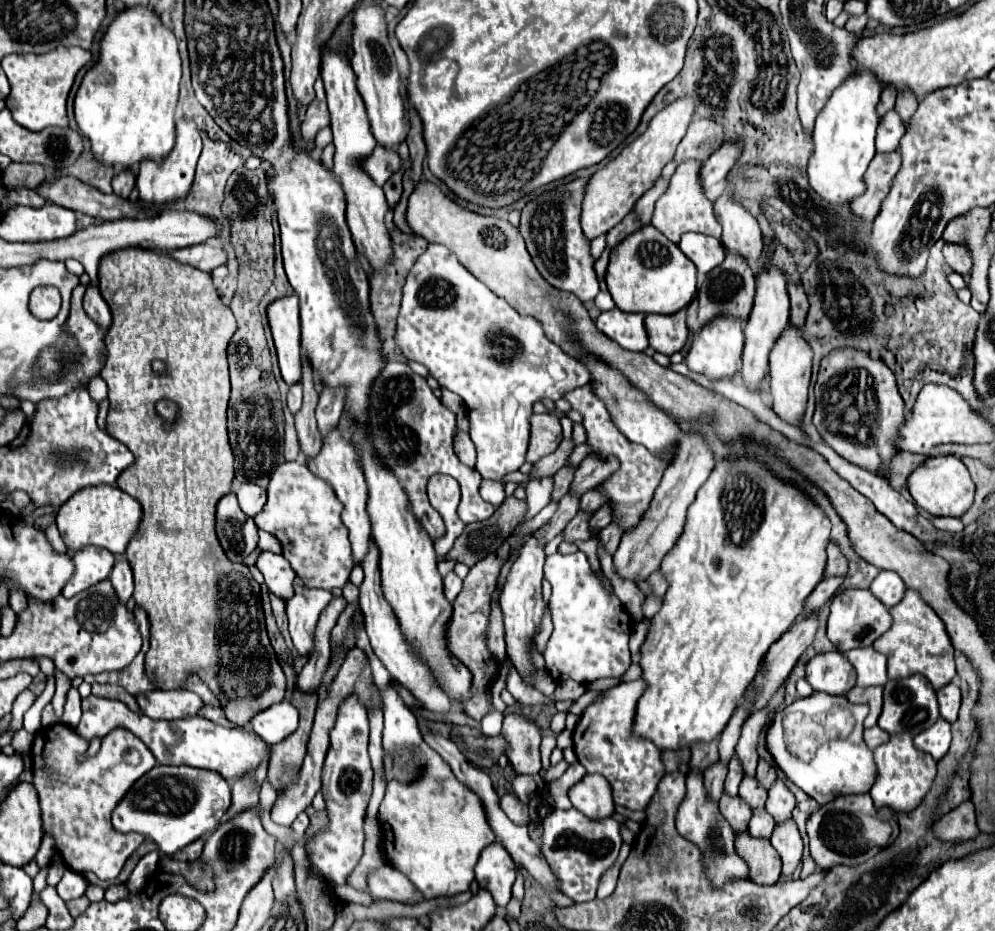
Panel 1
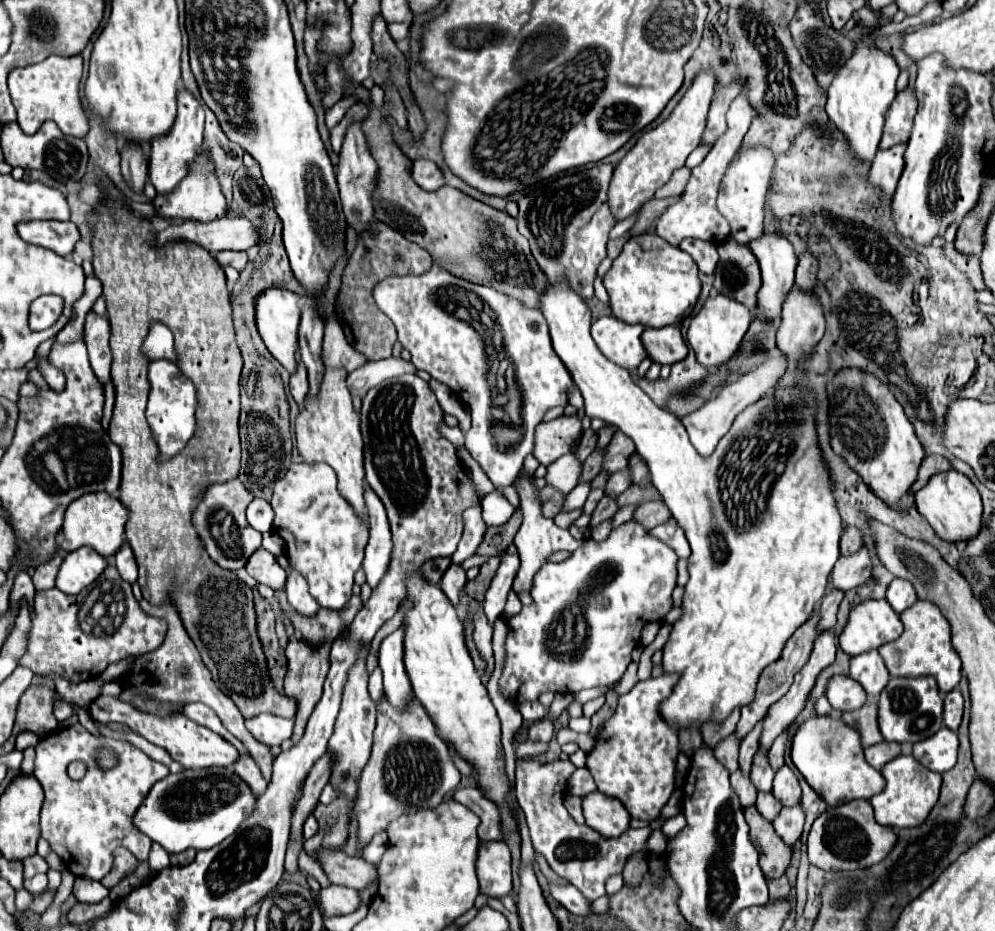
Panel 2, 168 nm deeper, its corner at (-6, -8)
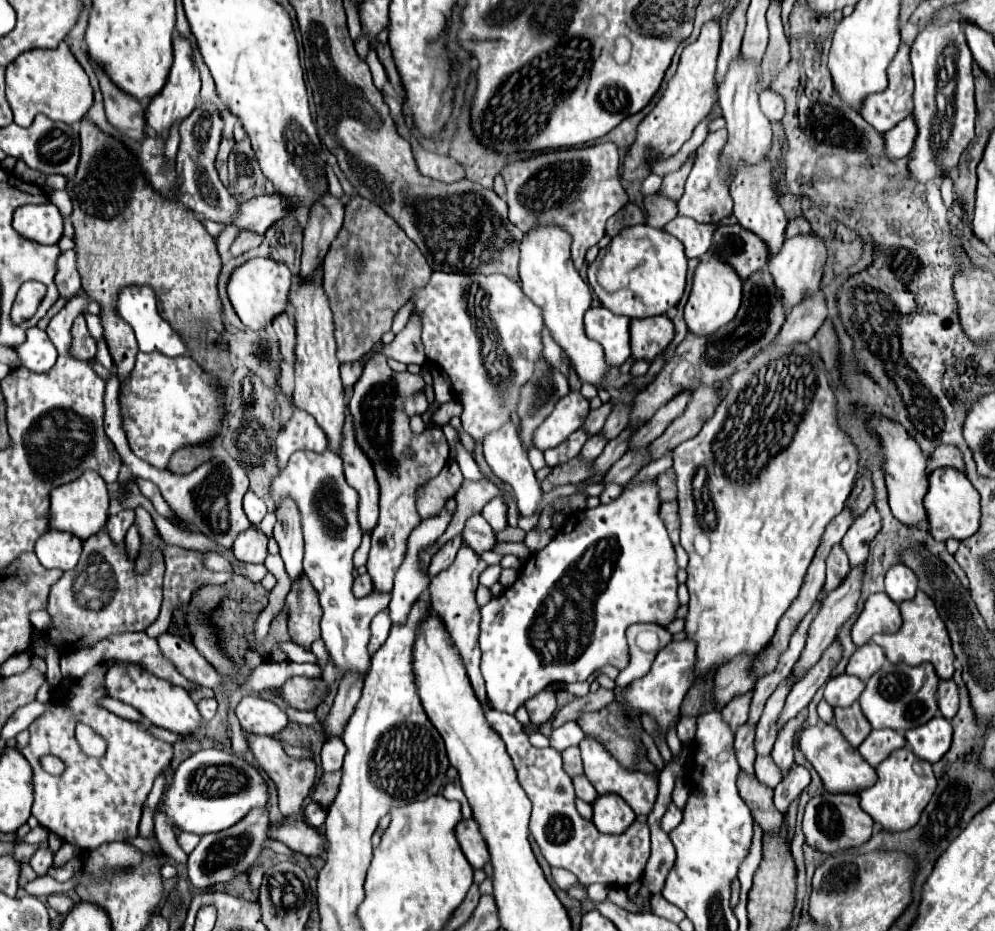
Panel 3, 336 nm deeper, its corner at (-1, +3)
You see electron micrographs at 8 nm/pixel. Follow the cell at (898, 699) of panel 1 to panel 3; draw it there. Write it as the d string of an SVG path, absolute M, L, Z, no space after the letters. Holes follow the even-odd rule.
M885 661L883 667L867 681L865 691L859 697L859 703L873 729L895 729L899 733L905 733L913 727L925 725L929 719L937 715L937 683L939 677L935 675L933 665L929 663L909 667L905 663L893 665Z

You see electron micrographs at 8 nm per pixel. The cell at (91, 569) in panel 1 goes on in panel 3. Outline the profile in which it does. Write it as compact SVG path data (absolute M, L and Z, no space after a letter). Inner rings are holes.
M51 529L49 535L43 535L37 541L35 555L47 569L71 571L79 563L81 549L83 549L81 539L73 537L71 533L57 533Z

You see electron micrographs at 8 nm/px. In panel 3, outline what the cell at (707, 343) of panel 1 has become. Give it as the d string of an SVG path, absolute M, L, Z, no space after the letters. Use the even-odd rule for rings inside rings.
M709 257L707 261L701 261L695 275L693 275L693 289L689 295L689 301L685 305L685 323L691 333L699 337L713 335L719 327L727 325L739 311L741 305L741 279L729 265L723 261L717 261L717 257Z

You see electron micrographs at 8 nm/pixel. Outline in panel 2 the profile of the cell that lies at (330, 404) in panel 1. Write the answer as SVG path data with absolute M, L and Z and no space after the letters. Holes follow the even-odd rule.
M386 358L386 360L378 360L378 362L366 362L364 366L356 368L354 372L348 374L348 390L356 396L364 396L370 388L378 386L380 382L394 378L394 376L402 376L402 374L414 374L416 368L410 360L404 358Z

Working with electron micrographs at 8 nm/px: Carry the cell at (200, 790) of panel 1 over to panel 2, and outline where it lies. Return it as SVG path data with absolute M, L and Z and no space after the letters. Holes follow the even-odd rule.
M232 768L184 770L182 774L168 774L152 786L134 816L134 824L168 854L178 854L188 848L206 850L220 844L238 830L254 808L256 796Z

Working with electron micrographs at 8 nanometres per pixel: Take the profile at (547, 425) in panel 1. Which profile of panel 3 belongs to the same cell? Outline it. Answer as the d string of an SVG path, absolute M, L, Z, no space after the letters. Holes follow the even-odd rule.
M569 393L555 405L553 413L543 421L541 427L533 433L533 447L539 451L547 451L551 447L567 441L571 433L581 427L585 415L589 413L589 401L581 393Z

